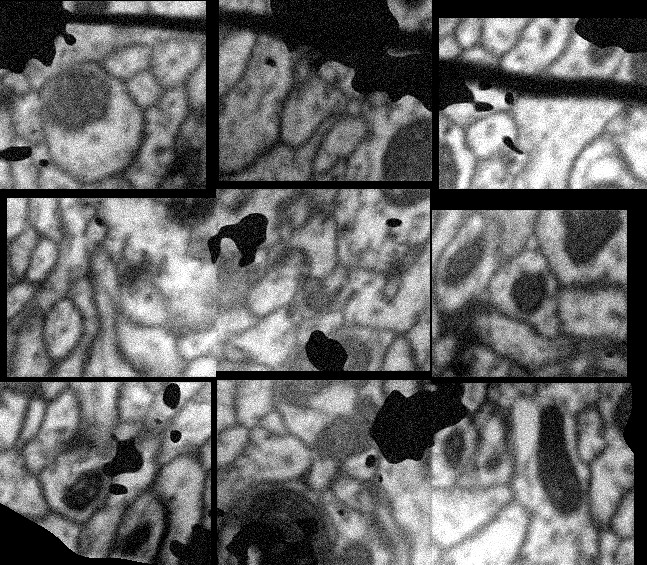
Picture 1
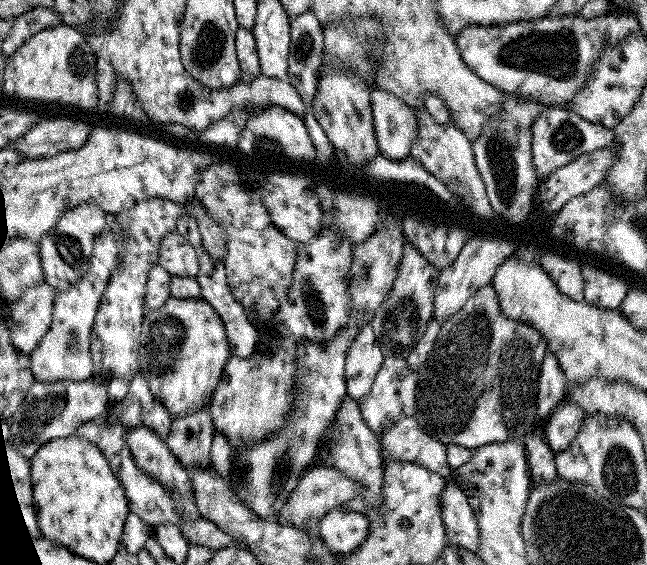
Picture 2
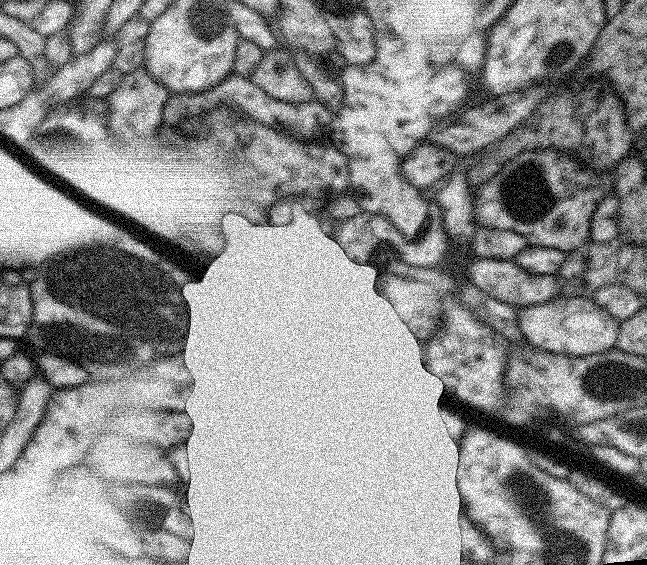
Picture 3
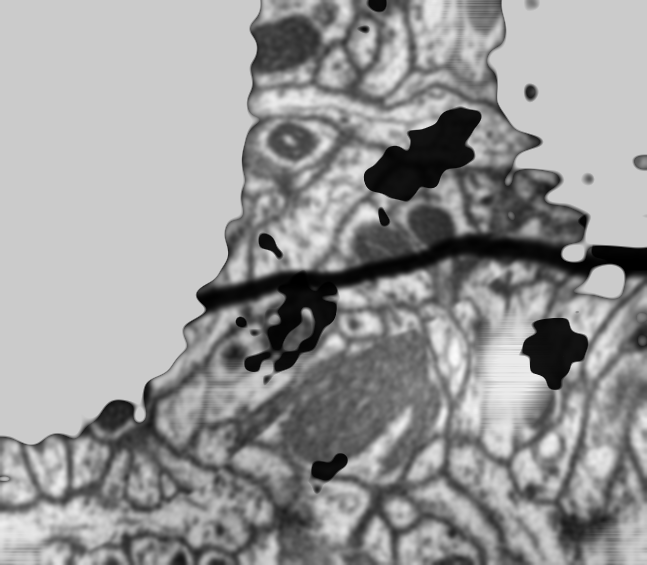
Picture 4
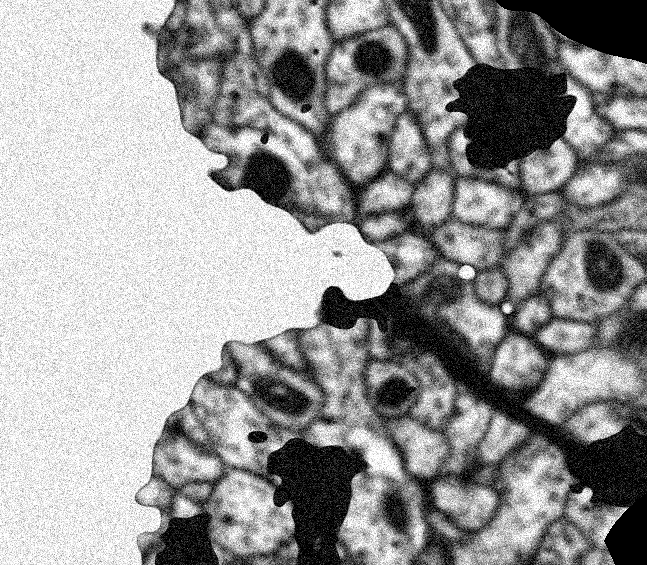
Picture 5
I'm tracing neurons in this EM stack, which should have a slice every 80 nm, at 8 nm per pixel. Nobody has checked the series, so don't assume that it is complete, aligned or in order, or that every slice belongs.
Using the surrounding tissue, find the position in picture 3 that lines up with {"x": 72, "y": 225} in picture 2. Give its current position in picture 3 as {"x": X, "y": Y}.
{"x": 349, "y": 25}

